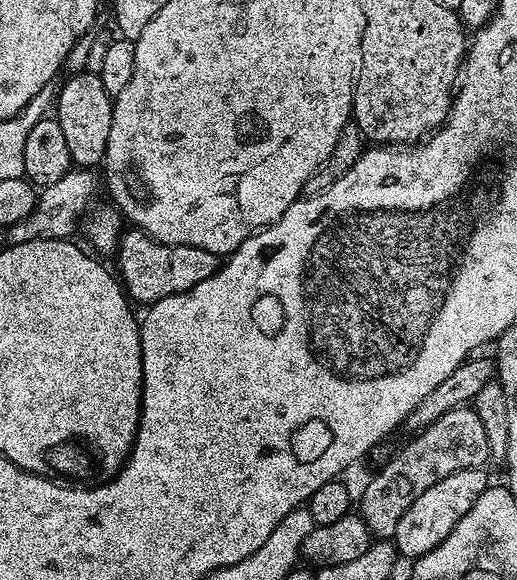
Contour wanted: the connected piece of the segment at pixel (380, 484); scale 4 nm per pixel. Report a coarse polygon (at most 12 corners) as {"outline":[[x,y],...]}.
{"outline":[[471,406],[435,418],[359,492],[359,515],[392,541],[411,502],[455,470],[490,463]]}

